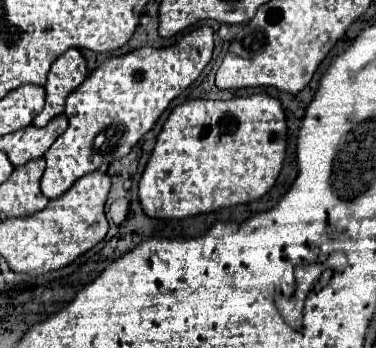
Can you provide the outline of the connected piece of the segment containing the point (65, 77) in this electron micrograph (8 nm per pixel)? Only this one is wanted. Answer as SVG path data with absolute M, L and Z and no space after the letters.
M68 49L64 55L60 55L48 71L48 83L44 85L46 105L32 123L36 127L44 127L52 117L64 113L66 97L86 79L86 75L86 61L78 49Z

